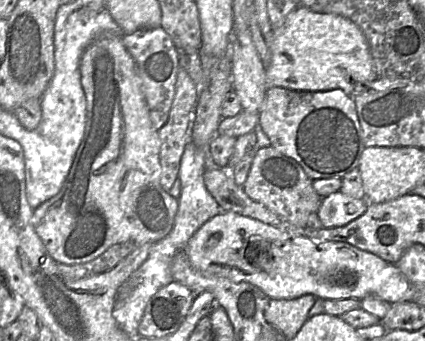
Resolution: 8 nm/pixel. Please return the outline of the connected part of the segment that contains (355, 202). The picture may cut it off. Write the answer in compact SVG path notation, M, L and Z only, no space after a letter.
M337 191L323 197L317 215L324 228L341 227L365 213L366 199L356 199Z

